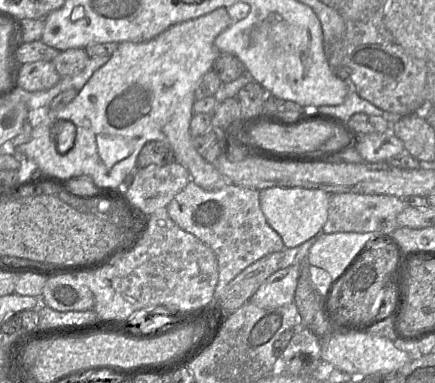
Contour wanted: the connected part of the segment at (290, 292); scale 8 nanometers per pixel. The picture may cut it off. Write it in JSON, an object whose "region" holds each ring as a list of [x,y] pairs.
{"region":[[[300,263],[282,268],[273,273],[251,297],[250,302],[260,308],[277,308],[293,302],[300,276]]]}

